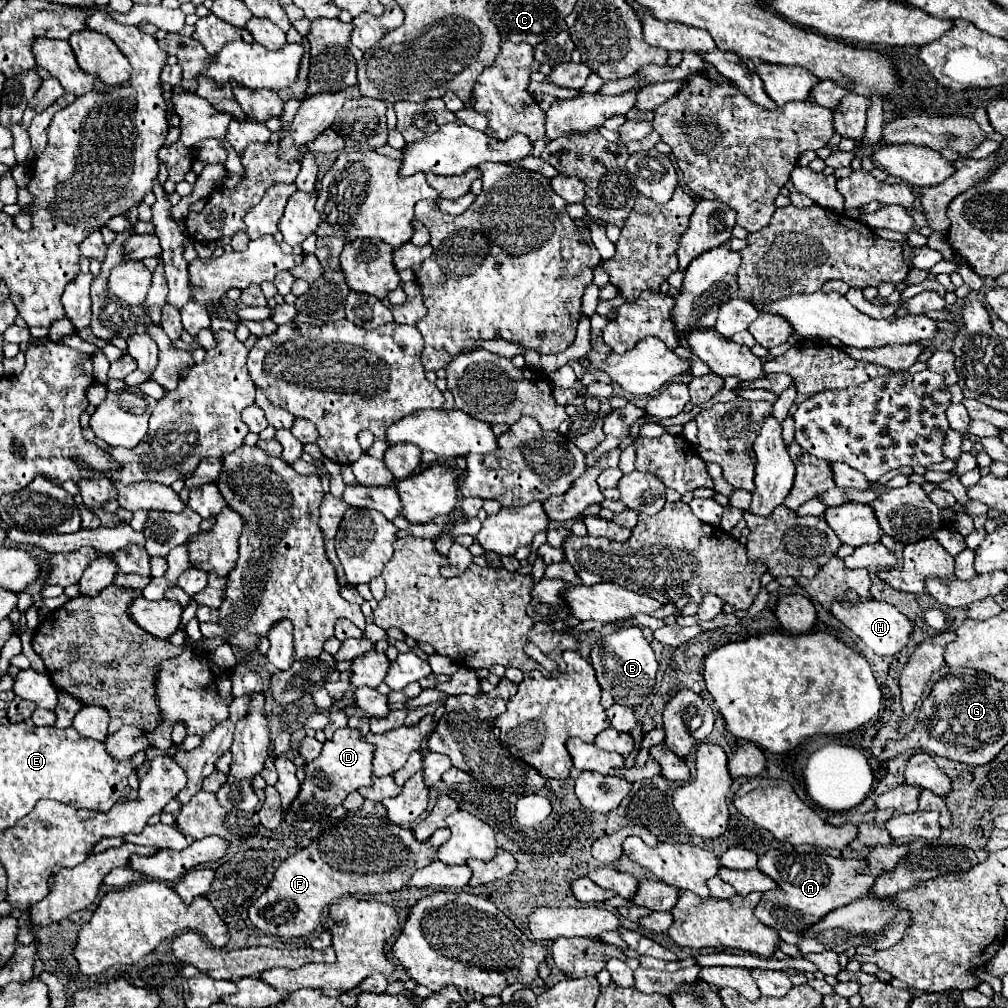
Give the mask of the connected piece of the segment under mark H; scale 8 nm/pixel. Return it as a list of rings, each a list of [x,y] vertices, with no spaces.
[[[868,601],[868,603],[854,603],[854,605],[832,603],[832,615],[838,621],[842,621],[850,631],[854,631],[876,655],[896,657],[908,645],[908,639],[914,629],[904,613],[900,613],[896,607],[884,601]]]

